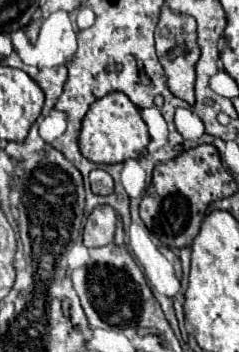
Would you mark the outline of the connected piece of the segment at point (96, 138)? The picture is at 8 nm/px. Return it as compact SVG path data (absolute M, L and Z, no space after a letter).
M109 93L89 107L81 125L79 149L83 157L93 163L123 163L127 159L137 159L147 149L149 141L151 137L141 119L139 107L135 107L123 93Z

